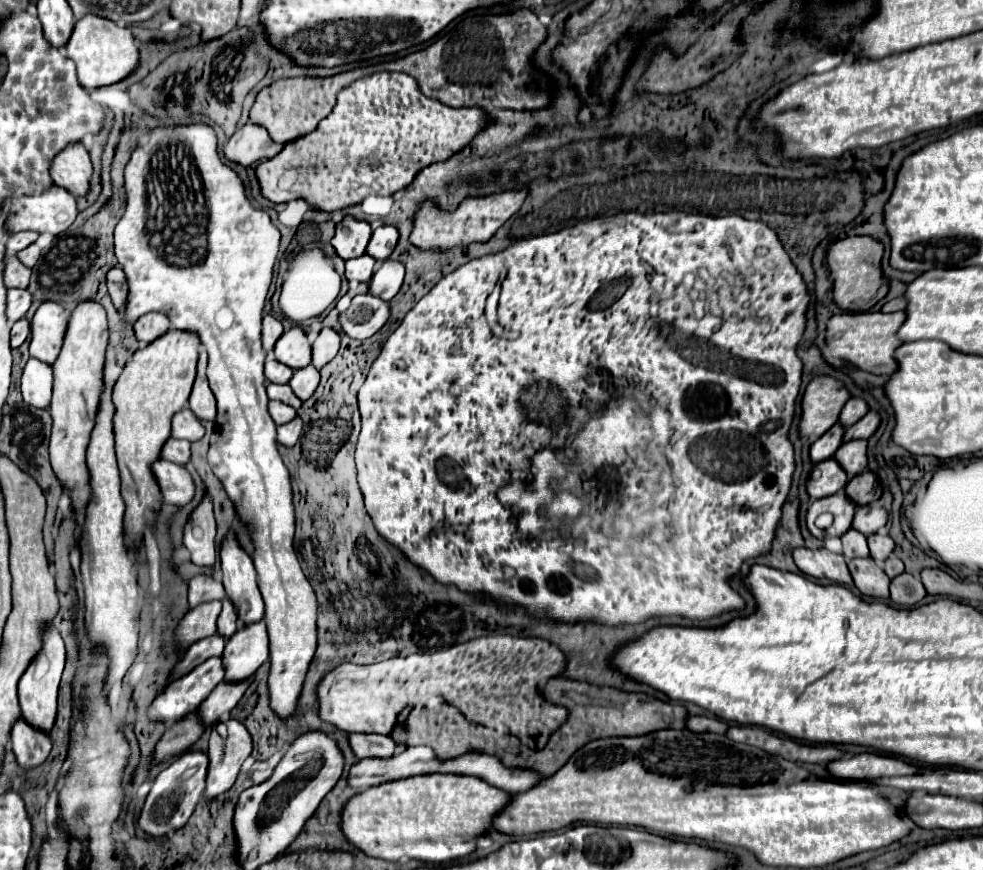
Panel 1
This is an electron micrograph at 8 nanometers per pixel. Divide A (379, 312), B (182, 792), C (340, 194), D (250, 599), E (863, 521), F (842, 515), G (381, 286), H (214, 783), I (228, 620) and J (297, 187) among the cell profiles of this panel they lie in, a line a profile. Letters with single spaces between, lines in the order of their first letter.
A
B
C J
D
E
F
G
H
I

